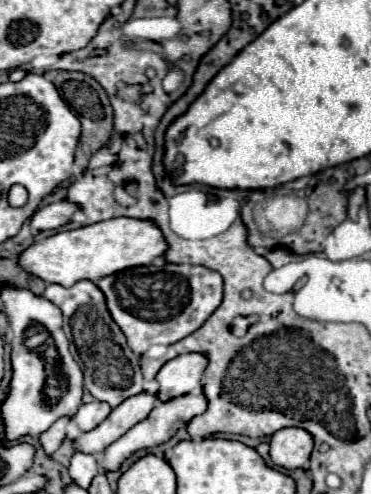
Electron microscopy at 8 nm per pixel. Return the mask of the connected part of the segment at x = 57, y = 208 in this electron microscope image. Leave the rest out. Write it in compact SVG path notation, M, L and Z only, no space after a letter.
M55 201L55 203L49 203L47 207L39 209L33 219L31 219L31 227L37 229L37 231L51 231L51 229L59 229L63 225L67 225L75 211L79 211L81 207L75 205L73 201Z

